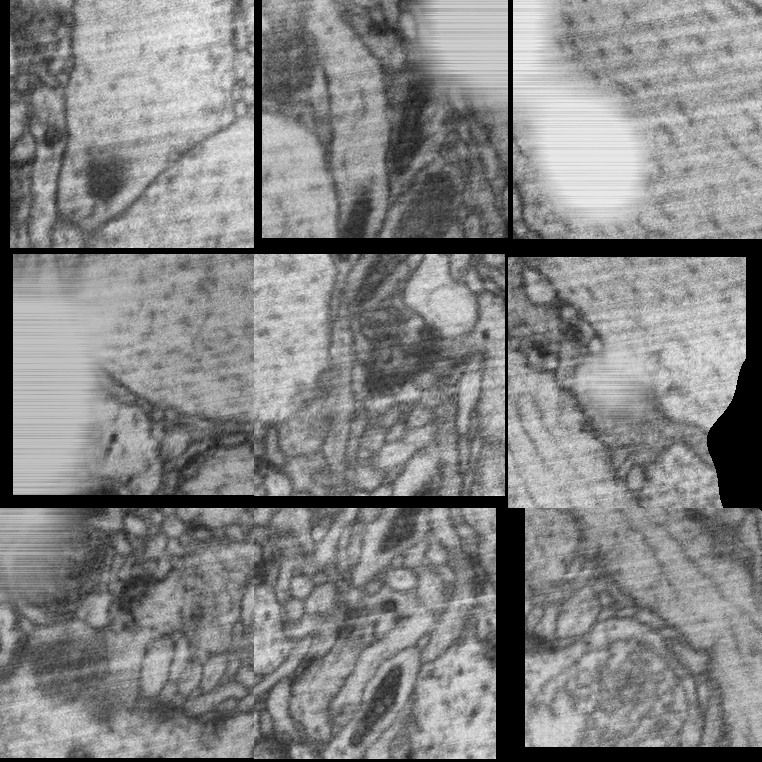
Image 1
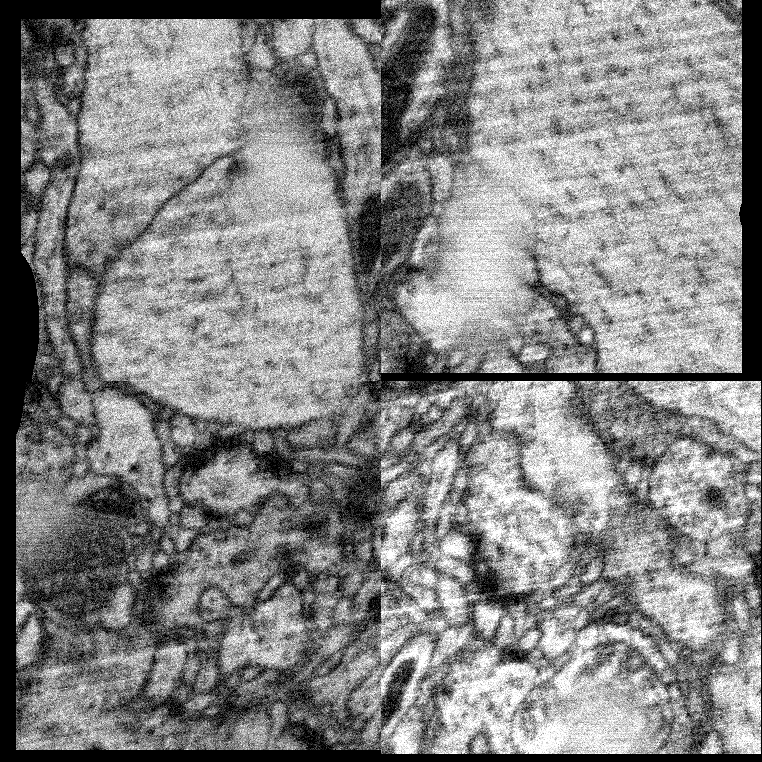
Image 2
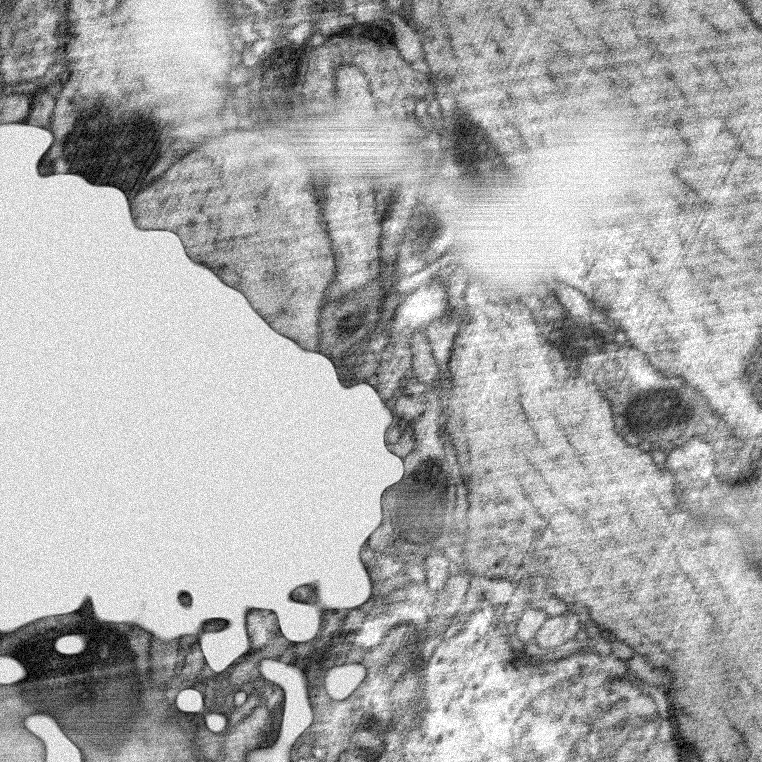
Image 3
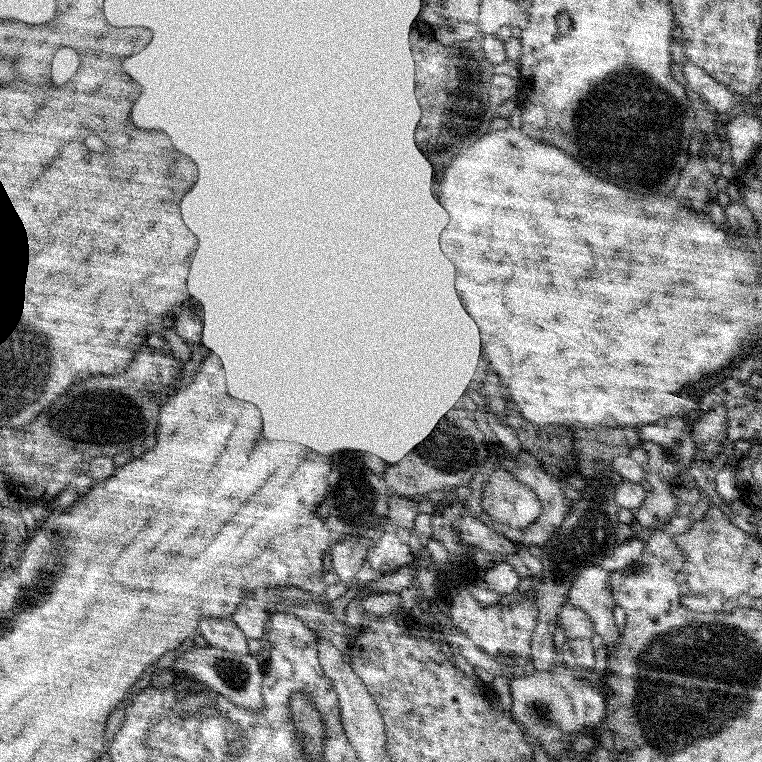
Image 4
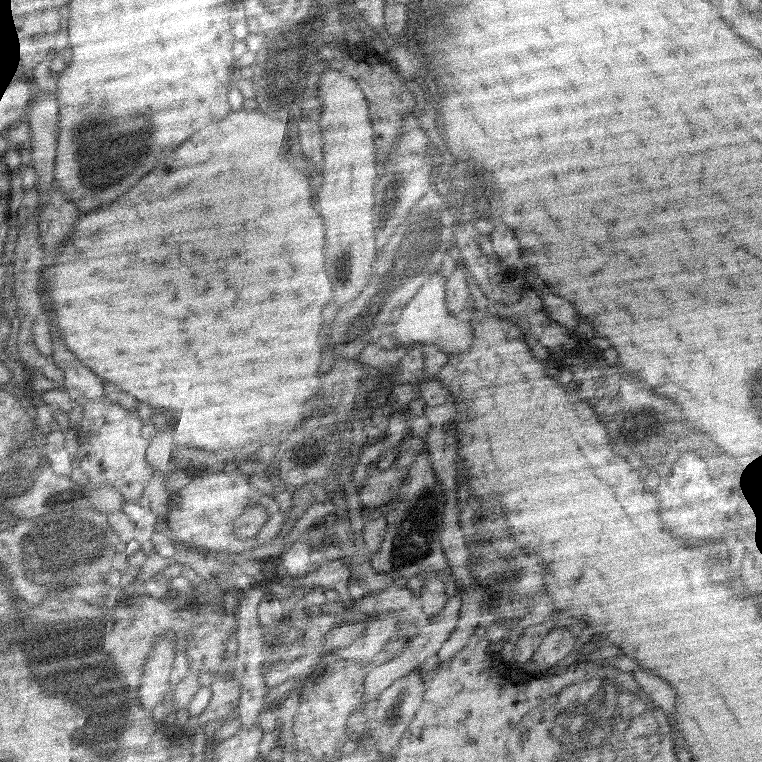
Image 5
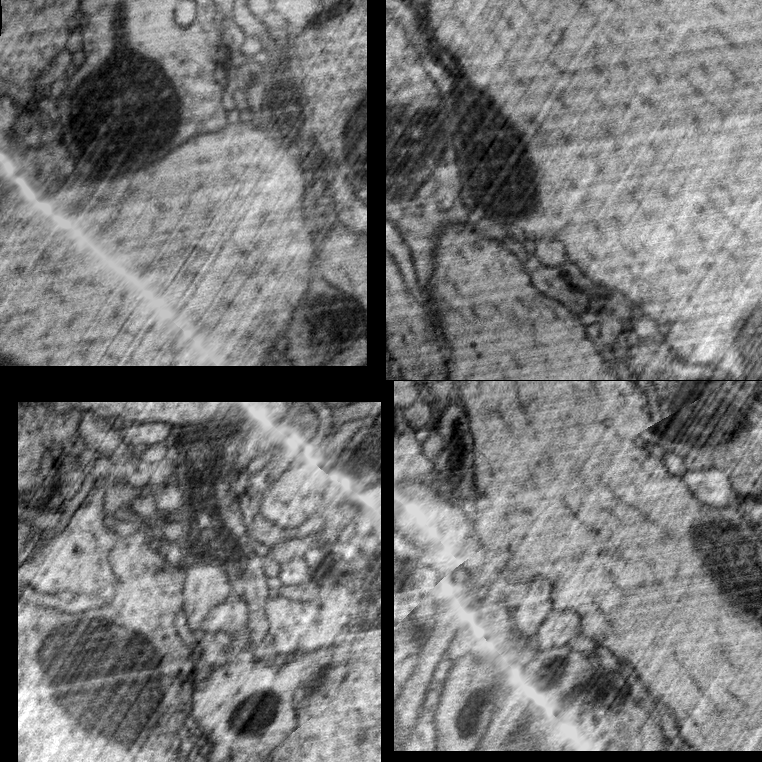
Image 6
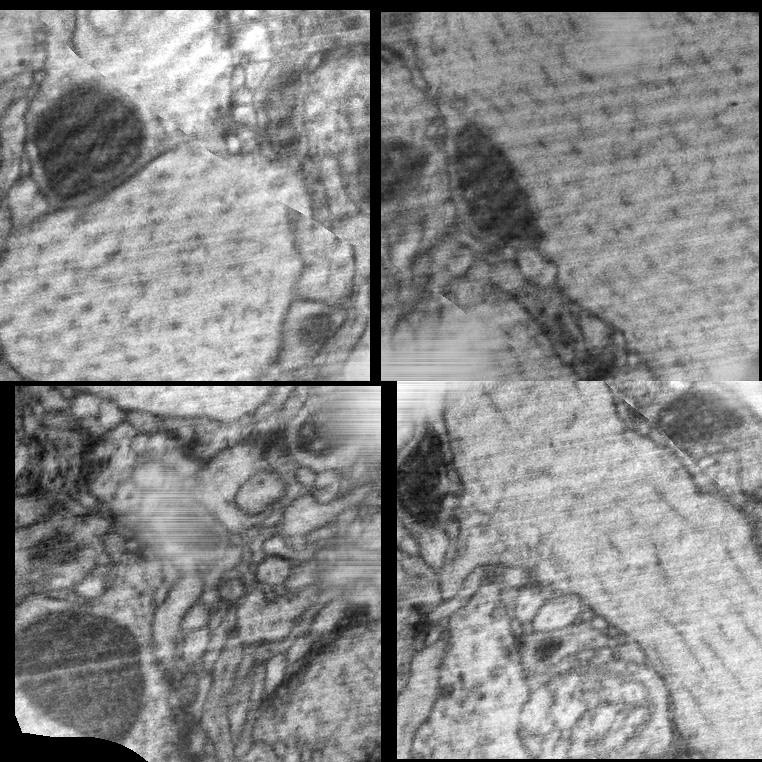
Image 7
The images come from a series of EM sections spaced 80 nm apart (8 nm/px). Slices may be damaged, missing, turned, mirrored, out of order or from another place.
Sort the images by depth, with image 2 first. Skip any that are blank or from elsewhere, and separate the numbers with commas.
2, 1, 5, 3, 7, 4, 6

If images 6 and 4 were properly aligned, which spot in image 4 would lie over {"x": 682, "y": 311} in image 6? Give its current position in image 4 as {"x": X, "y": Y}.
{"x": 117, "y": 321}

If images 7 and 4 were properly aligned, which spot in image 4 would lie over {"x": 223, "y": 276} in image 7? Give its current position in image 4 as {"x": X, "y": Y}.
{"x": 497, "y": 271}

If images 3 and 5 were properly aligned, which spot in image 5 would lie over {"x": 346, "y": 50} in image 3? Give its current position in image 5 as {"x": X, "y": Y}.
{"x": 341, "y": 66}

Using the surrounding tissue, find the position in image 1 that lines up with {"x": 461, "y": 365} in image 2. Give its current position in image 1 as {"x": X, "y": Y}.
{"x": 478, "y": 362}

